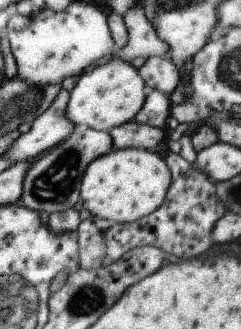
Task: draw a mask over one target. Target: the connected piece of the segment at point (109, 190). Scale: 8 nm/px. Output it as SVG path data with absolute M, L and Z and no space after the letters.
M143 149L112 150L94 160L81 181L80 202L94 218L112 223L132 223L144 219L164 203L171 186L171 173L157 151Z

